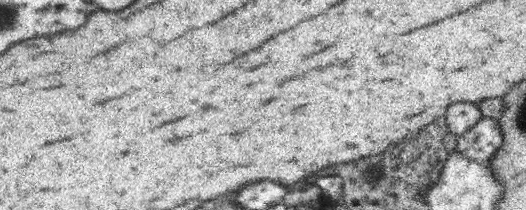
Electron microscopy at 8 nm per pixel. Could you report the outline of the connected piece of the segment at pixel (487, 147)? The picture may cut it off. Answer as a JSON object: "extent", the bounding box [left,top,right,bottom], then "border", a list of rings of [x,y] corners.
{"extent":[456,117,505,162],"border":[[[488,117],[480,119],[471,129],[457,137],[456,149],[467,157],[484,162],[494,158],[505,139],[502,124]]]}

